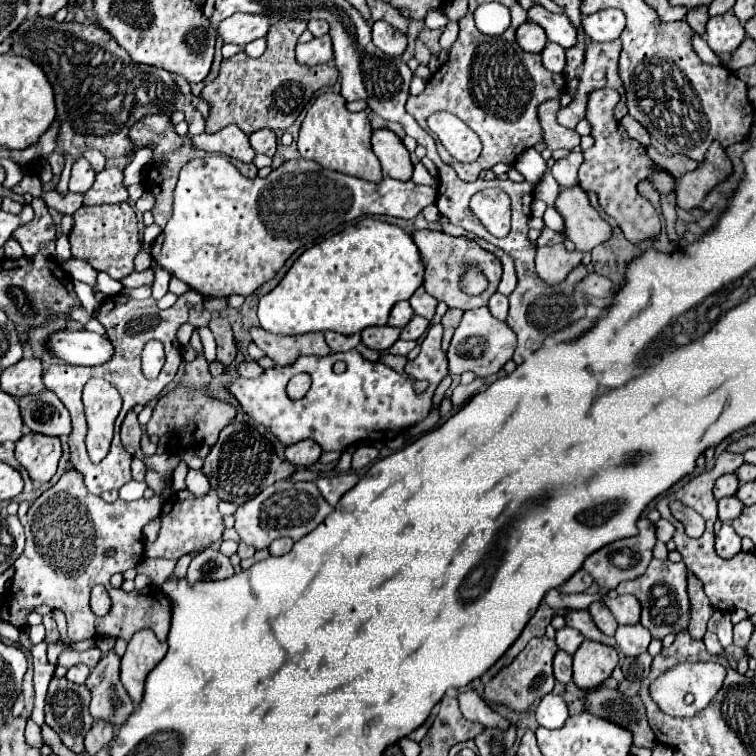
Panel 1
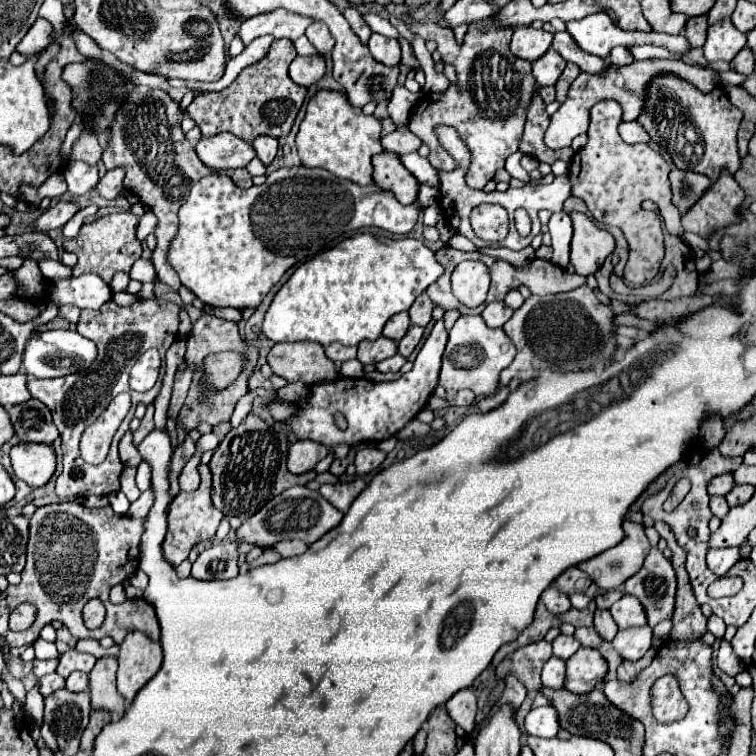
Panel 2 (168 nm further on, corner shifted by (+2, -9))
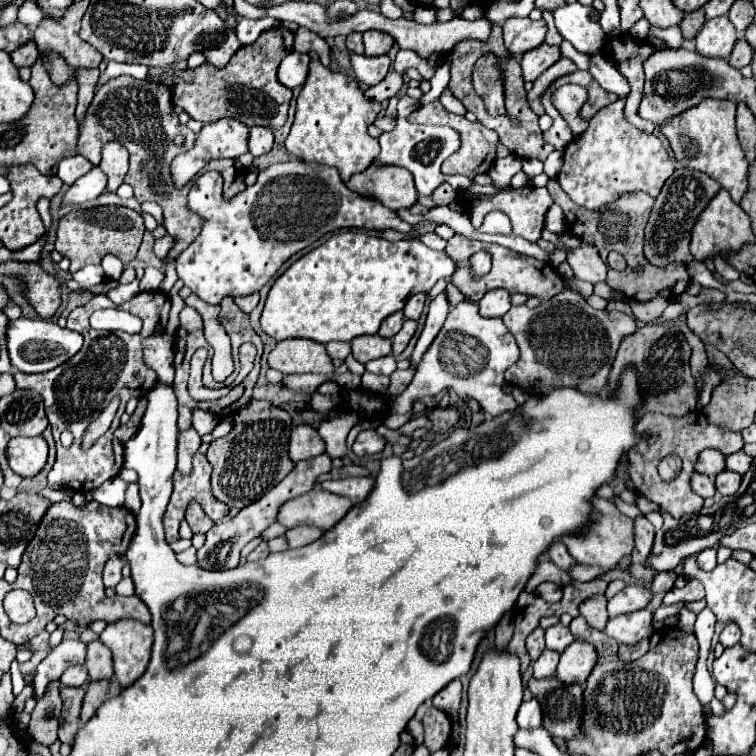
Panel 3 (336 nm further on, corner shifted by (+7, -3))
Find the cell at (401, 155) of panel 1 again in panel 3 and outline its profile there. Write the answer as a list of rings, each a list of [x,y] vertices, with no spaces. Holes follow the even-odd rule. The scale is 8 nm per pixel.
[[[371,165],[363,173],[353,175],[345,185],[359,193],[365,195],[363,185],[373,183],[373,197],[381,201],[385,207],[397,211],[403,207],[413,207],[417,203],[417,191],[413,191],[413,175],[401,167],[375,167]]]

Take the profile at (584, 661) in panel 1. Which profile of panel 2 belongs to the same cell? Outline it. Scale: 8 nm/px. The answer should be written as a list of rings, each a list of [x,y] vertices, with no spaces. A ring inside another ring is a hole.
[[[580,647],[574,657],[566,661],[566,683],[564,687],[576,695],[590,693],[598,683],[604,681],[608,673],[608,663],[600,651],[590,647]]]

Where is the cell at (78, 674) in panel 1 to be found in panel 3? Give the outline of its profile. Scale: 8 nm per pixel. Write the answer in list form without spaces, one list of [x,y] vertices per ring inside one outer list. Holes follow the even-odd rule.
[[[75,665],[69,667],[63,675],[61,675],[61,683],[65,687],[81,687],[87,681],[87,667],[85,665]]]

